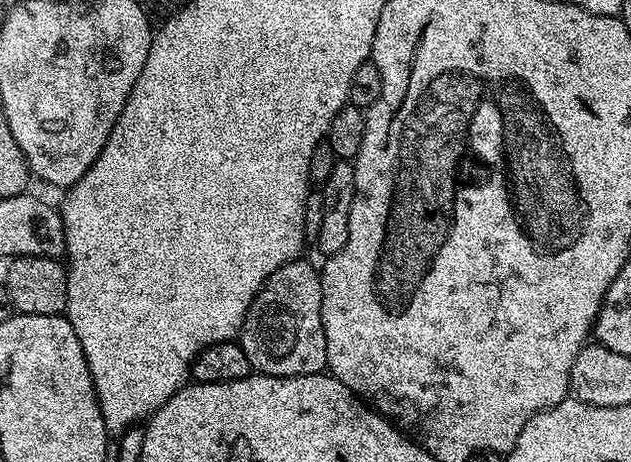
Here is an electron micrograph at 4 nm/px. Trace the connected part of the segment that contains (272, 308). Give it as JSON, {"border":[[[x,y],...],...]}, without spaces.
{"border":[[[302,261],[289,262],[272,272],[248,308],[240,331],[240,344],[244,348],[244,356],[248,356],[251,371],[277,378],[291,378],[321,374],[327,369],[326,337],[322,323],[322,276],[317,265]]]}

